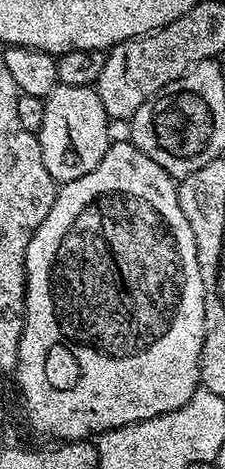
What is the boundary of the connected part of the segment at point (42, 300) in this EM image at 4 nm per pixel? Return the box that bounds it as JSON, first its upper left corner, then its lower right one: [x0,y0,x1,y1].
[16,143,206,441]

